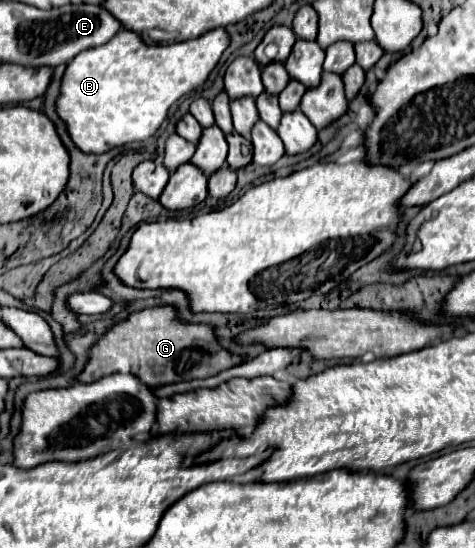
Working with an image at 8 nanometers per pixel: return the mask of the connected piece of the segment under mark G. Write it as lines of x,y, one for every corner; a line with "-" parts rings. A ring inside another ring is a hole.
154,307
132,313
128,319
112,325
90,349
88,363
76,377
78,383
92,383
112,373
134,373
144,385
160,387
168,383
206,379
238,365
240,359
224,351
212,327
184,325
176,319
172,307
-
158,369
158,371
152,371

